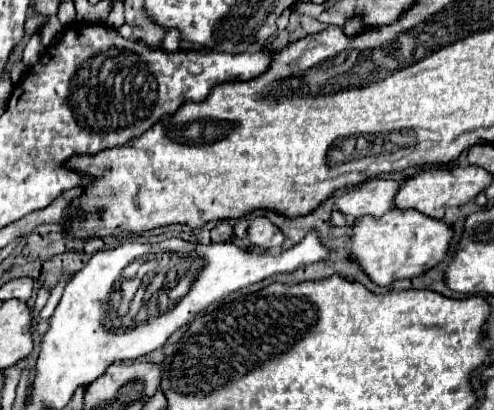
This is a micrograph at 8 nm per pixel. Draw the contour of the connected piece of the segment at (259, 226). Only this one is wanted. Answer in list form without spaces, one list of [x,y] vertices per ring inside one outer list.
[[[258,216],[250,222],[248,226],[248,238],[250,238],[250,248],[260,248],[260,250],[268,250],[268,248],[280,248],[284,238],[282,232],[272,226],[270,222],[266,222],[264,216]]]

